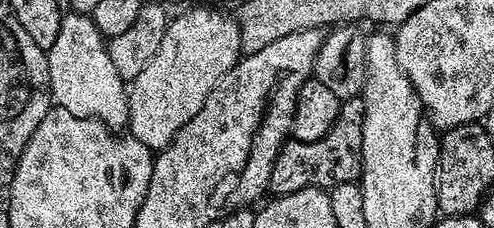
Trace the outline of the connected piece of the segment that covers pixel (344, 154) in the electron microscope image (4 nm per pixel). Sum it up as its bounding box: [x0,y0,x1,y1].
[268,98,364,196]

